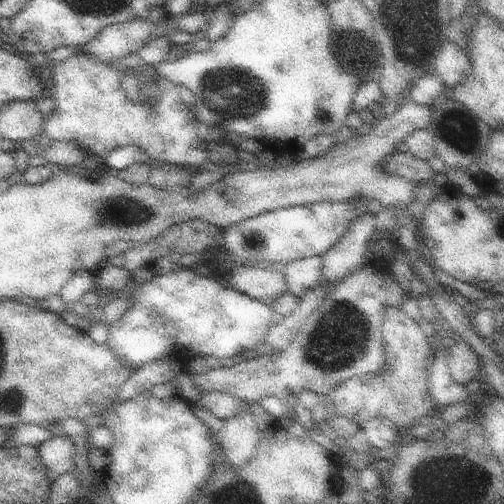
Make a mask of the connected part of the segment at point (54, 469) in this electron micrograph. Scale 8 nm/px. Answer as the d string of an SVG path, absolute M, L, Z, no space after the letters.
M65 436L65 438L51 438L49 442L41 444L39 454L43 458L43 466L45 466L45 478L47 482L53 486L55 480L59 480L61 476L69 476L75 474L75 446L73 446L73 436Z

